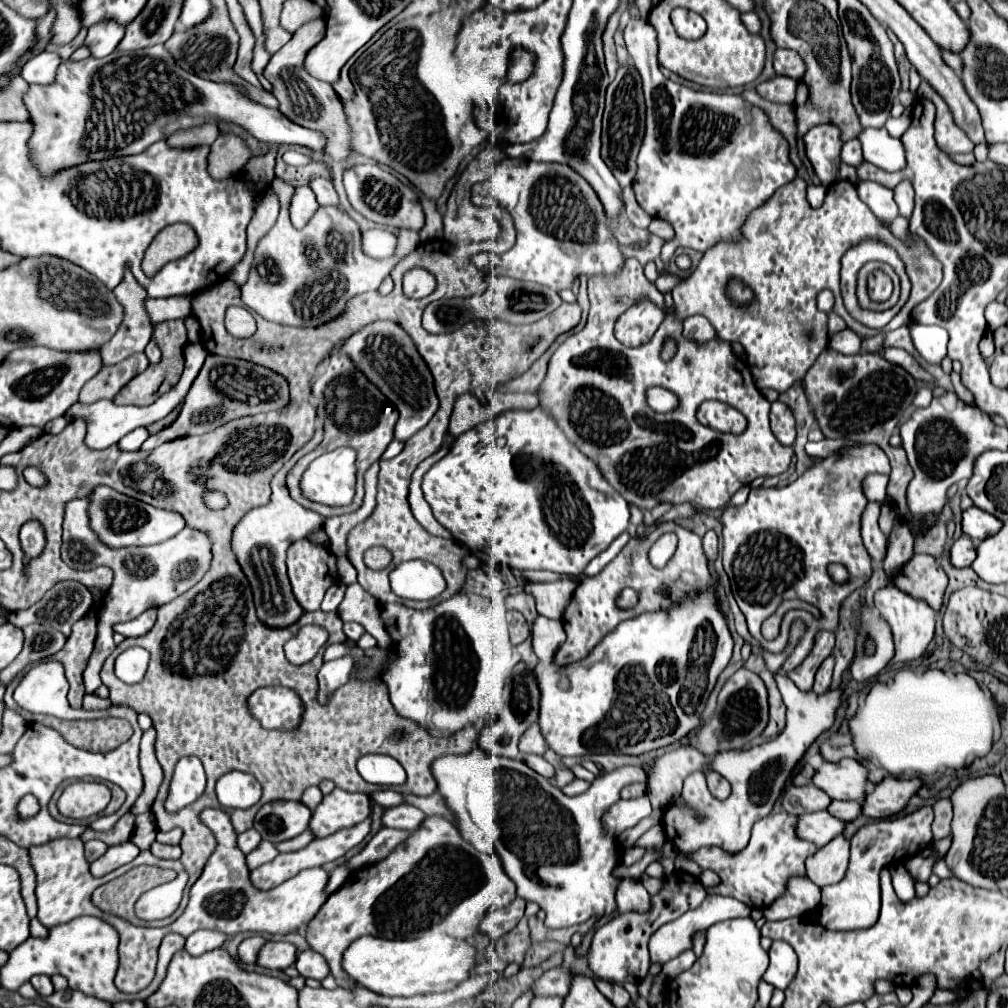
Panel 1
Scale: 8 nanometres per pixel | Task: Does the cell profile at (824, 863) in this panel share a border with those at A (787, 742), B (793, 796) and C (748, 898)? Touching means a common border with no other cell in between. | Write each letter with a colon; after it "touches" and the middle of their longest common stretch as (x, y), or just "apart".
A: apart
B: apart
C: touches (805, 860)

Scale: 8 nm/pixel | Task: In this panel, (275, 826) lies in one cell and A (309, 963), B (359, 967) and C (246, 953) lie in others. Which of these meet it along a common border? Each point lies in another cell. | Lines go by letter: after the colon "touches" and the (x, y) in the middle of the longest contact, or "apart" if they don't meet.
A: apart
B: apart
C: apart

